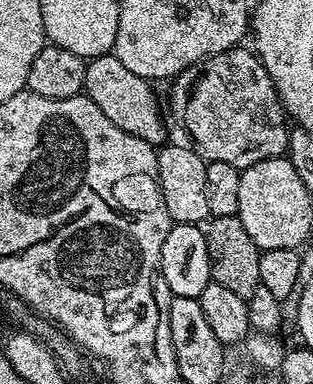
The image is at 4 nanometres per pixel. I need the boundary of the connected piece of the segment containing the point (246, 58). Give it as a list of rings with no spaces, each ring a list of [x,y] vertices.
[[[236,46],[207,56],[197,64],[190,64],[184,72],[174,77],[170,85],[171,108],[183,123],[184,130],[191,135],[190,143],[195,153],[208,162],[229,162],[229,166],[240,170],[257,162],[282,157],[288,151],[289,133],[289,117],[275,92],[271,76],[258,55],[250,47],[243,47]]]

